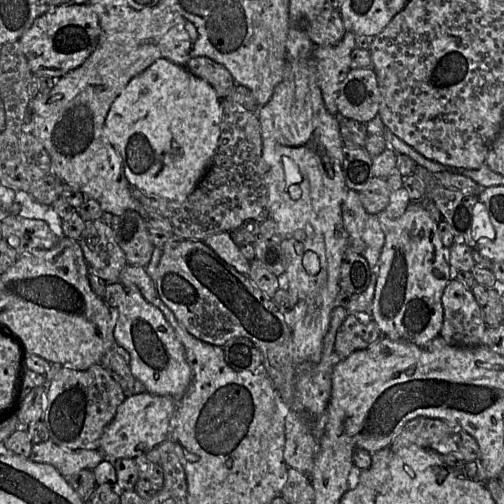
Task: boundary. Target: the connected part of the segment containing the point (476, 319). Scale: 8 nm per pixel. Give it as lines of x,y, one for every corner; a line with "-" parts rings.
452,279
442,295
444,311
440,337
454,347
484,346
487,325
472,290

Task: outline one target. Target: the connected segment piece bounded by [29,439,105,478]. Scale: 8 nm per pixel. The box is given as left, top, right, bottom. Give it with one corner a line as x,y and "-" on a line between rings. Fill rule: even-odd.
51,439
33,444
29,457
37,463
54,466
64,477
70,478
83,469
93,470
105,460
101,451
86,449
68,449
57,445

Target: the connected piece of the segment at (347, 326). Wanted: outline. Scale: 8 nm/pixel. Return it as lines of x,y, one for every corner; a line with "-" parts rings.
348,314
336,333
334,348
343,360
356,351
367,349
381,336
382,333
373,320
362,322
355,314

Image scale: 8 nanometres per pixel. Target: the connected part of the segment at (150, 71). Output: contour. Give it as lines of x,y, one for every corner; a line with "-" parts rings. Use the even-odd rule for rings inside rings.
159,58
131,79
113,101
104,118
107,124
103,133
118,152
125,176
132,187
165,200
184,201
194,191
213,160
218,148
221,120
221,99
215,89
185,66

